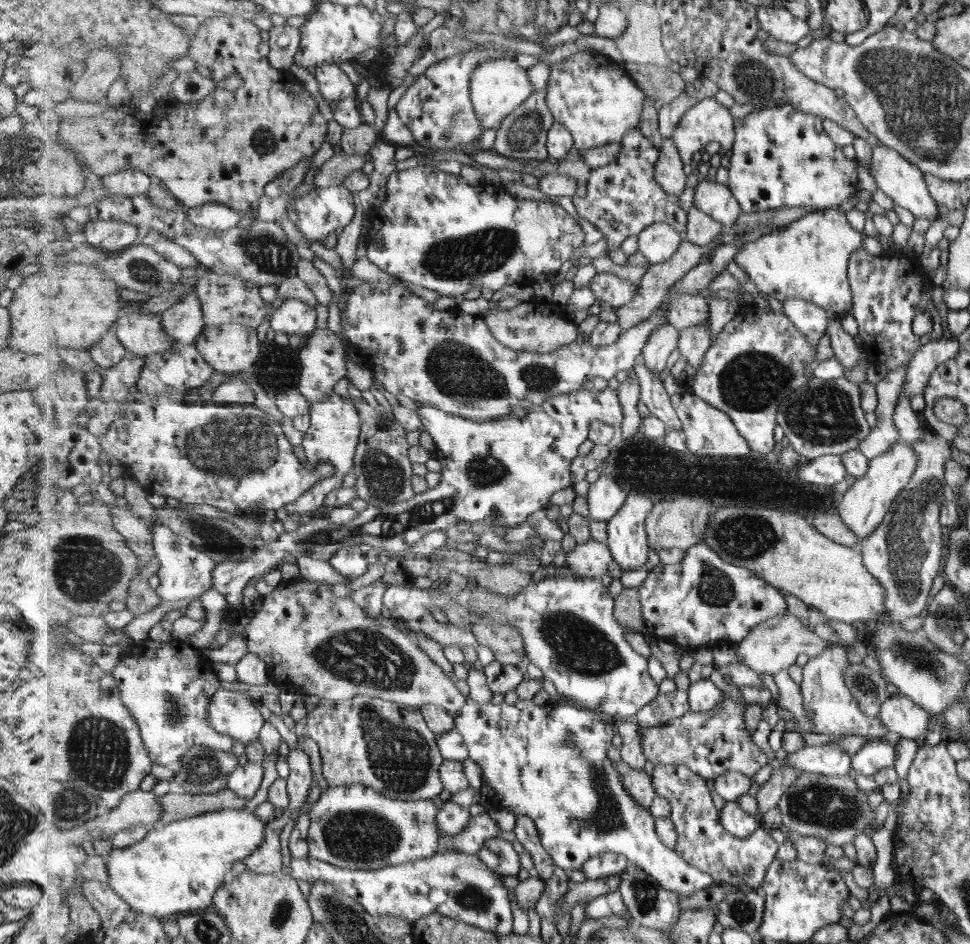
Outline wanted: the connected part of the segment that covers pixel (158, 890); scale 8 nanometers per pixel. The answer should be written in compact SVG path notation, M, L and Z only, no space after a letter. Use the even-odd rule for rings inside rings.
M228 808L161 825L150 830L138 844L125 849L113 848L109 852L106 865L108 884L137 912L162 920L179 912L190 914L209 910L214 904L215 892L229 878L235 862L251 856L265 843L269 821L263 822L255 811Z

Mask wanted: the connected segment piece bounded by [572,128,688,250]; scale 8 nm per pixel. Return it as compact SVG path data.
M639 128L631 130L622 141L621 153L608 166L593 169L584 197L573 194L572 201L580 217L589 220L607 238L607 250L622 248L629 237L637 237L653 224L665 223L678 232L686 233L688 212L683 210L679 196L667 194L657 178L655 166L660 150L641 134Z

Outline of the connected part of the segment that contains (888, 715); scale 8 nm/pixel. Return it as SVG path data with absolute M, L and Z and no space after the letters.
M900 695L887 698L882 707L881 718L887 731L899 734L901 739L916 740L929 732L930 718L927 714L911 700Z

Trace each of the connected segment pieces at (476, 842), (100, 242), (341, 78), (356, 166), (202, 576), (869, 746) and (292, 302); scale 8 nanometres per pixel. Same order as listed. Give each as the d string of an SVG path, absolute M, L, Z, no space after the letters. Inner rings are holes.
M485 811L472 816L463 832L455 836L440 834L440 847L442 852L467 852L470 855L477 855L486 847L489 840L498 838L497 836L502 836L499 822L493 820Z
M84 221L83 240L99 250L122 251L135 244L139 228L121 221Z
M321 64L313 70L318 81L322 98L332 109L343 100L356 95L356 86L349 80L349 76L339 68L338 64Z
M344 151L334 154L319 170L315 177L318 187L329 187L335 185L343 185L349 174L353 174L355 170L363 170L363 166L367 164L365 156L349 156Z
M159 523L152 528L154 534L154 549L160 561L160 585L155 589L163 601L175 602L179 600L200 599L212 589L212 573L217 564L205 552L191 544L188 538L172 531L165 523Z
M873 741L863 745L853 756L852 767L857 774L873 776L883 768L893 767L897 759L895 745L887 741Z
M287 299L272 315L270 327L274 332L299 334L306 339L317 330L317 310L299 299Z

